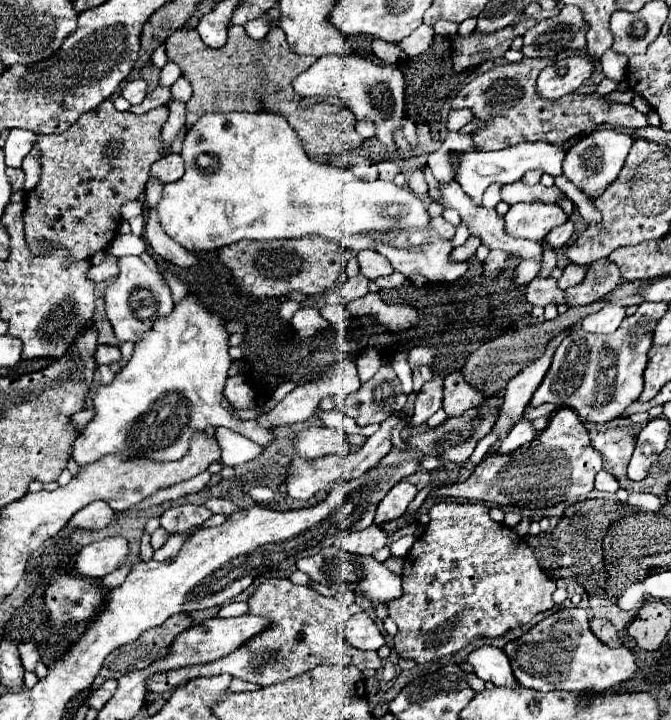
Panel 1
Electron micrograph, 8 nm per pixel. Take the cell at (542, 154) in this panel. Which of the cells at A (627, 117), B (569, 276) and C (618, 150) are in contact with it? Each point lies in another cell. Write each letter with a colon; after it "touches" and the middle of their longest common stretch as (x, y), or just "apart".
A: touches (520, 143)
B: apart
C: touches (562, 161)

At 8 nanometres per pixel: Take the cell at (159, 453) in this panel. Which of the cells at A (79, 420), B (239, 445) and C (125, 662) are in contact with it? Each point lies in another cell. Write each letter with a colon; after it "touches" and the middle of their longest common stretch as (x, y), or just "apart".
A: touches (89, 422)
B: touches (241, 435)
C: apart

